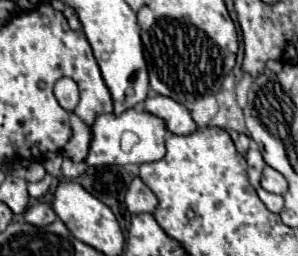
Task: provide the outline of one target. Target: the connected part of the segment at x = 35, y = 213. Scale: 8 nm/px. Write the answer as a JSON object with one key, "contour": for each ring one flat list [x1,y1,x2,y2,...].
{"contour":[[35,203,25,211,25,221,31,223,31,225,37,225,37,227,49,225,55,219,57,219,57,215,55,215,55,211,51,209,49,203]]}

